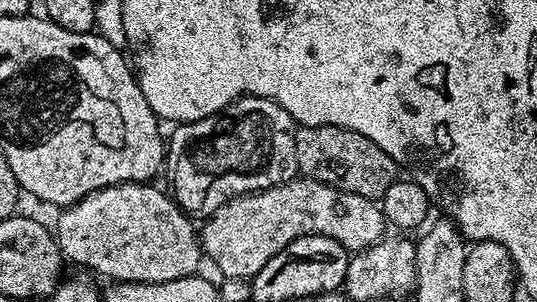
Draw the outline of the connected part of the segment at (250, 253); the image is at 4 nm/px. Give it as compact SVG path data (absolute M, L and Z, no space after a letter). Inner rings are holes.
M296 178L263 192L250 192L248 196L235 196L202 224L203 255L223 271L224 277L257 275L273 254L302 236L328 236L341 242L351 254L373 246L385 236L383 209L376 201L306 178Z

